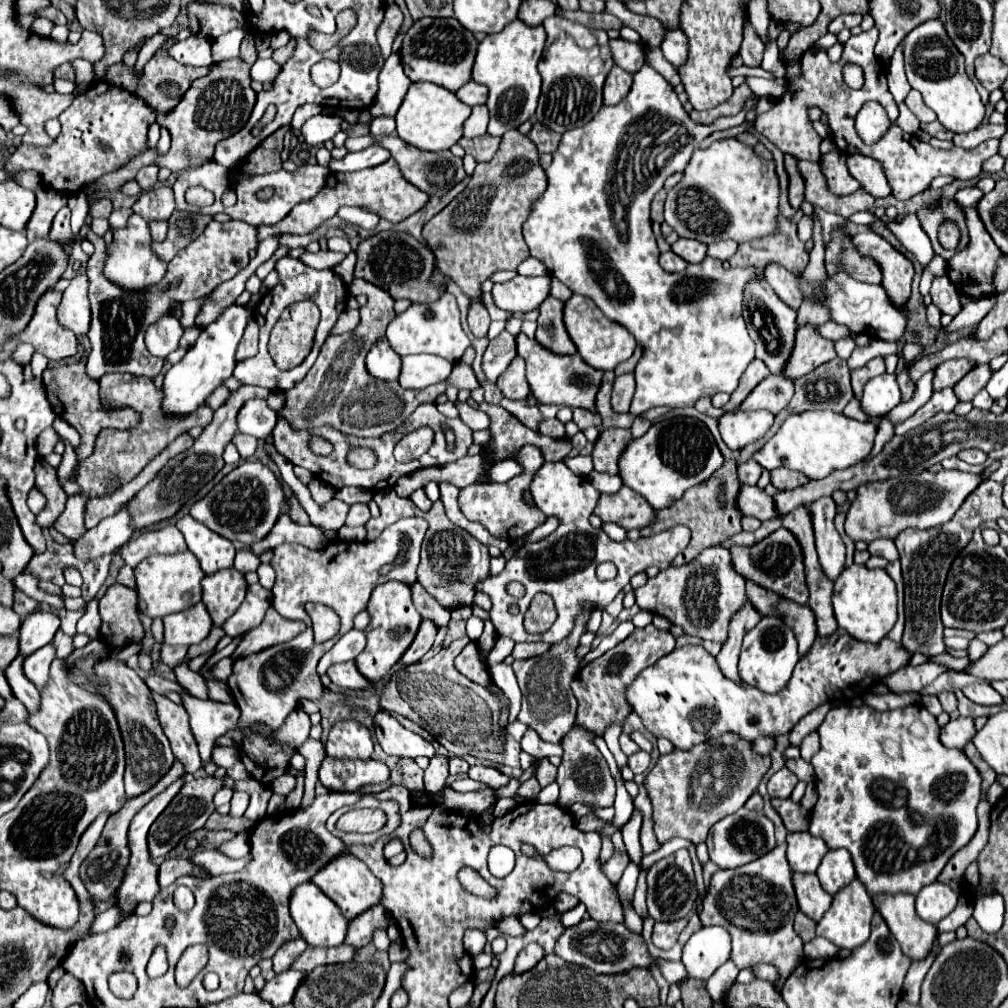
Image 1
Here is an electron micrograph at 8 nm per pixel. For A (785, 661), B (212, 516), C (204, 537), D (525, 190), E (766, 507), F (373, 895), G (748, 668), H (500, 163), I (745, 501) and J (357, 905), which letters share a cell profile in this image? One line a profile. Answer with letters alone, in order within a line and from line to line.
A G
B
C
D H
E I
F J

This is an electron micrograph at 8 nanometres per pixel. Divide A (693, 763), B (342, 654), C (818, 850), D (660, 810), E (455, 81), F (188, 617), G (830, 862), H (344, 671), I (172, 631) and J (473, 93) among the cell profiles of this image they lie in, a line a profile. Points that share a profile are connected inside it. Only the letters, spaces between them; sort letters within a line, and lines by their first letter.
A D
B
C
E
F I
G
H
J

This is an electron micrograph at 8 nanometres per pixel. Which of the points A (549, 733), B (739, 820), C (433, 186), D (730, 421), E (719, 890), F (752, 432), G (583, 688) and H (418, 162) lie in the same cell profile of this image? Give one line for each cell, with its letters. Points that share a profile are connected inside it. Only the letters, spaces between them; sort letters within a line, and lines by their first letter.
A
B
C H
D F
E
G

